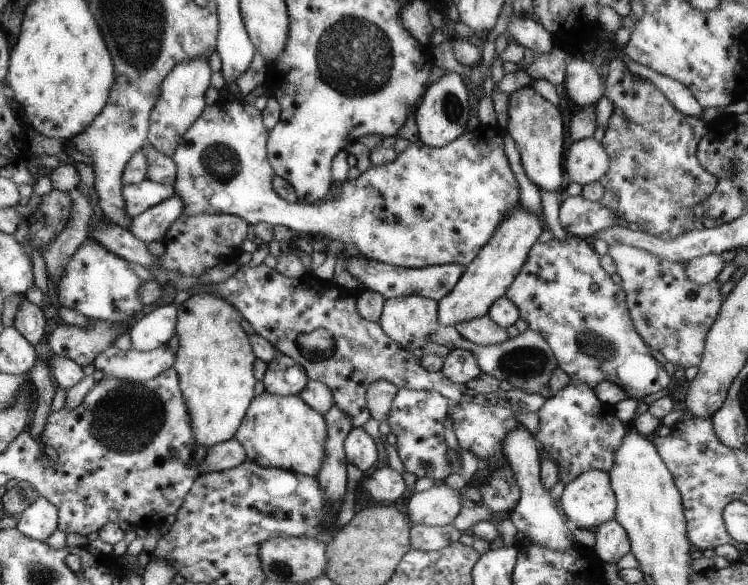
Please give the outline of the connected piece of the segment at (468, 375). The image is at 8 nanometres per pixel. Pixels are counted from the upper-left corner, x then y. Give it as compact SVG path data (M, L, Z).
M464 349L450 350L443 358L441 371L446 378L459 385L465 385L482 373L476 355Z

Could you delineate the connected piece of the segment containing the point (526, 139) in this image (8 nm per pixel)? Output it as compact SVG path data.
M529 86L520 87L508 95L506 129L515 140L525 173L538 188L559 196L558 188L562 186L564 176L564 120L560 110Z

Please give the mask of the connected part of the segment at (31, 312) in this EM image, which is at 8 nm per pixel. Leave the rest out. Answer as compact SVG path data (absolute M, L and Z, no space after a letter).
M24 297L15 312L13 324L35 347L44 342L46 329L50 326L39 306Z

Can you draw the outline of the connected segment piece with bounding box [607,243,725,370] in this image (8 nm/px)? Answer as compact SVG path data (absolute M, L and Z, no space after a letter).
M625 244L609 246L608 253L617 266L621 285L629 294L629 311L638 334L668 360L672 369L699 366L705 350L705 340L714 321L720 316L725 299L720 295L721 284L713 280L698 284L689 279L685 266L672 262L650 251Z

